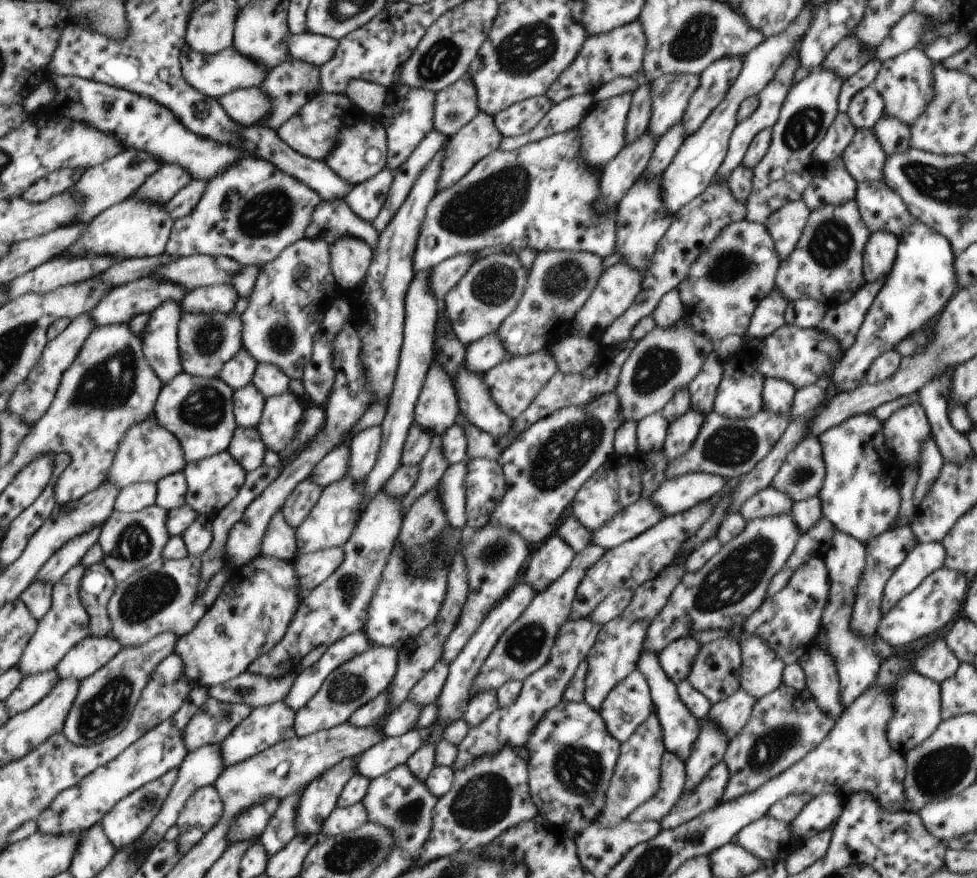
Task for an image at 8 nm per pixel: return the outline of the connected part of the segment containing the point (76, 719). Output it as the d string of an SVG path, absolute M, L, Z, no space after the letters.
M164 632L154 636L154 640L148 640L142 646L123 648L100 670L92 676L80 681L78 695L66 716L63 734L72 744L90 747L101 744L117 736L128 726L132 712L136 708L136 702L142 696L142 690L146 688L150 676L154 674L156 666L170 654L174 653L174 644L178 640L174 632Z

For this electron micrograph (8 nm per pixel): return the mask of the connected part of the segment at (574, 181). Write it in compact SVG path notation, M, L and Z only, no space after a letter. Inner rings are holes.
M578 127L568 130L568 132L557 133L547 137L542 141L526 144L514 151L504 151L497 149L495 152L488 154L482 158L466 176L462 176L454 186L446 188L446 190L437 191L426 208L424 221L420 226L420 234L416 240L416 250L414 250L413 268L414 274L420 272L428 272L434 266L441 264L444 260L458 256L458 254L468 254L479 251L483 248L494 248L501 244L512 249L516 254L522 248L532 248L536 250L536 254L540 252L592 252L598 256L605 258L616 253L616 212L617 210L608 210L608 212L598 212L594 208L594 202L600 198L600 174L596 168L584 164L580 160L580 130Z

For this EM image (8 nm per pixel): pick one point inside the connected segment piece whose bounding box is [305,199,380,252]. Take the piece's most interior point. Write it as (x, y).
(331, 220)

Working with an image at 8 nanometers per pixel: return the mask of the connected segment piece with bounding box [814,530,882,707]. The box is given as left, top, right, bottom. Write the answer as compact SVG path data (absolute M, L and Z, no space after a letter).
M836 531L832 536L832 548L828 550L827 556L823 559L826 562L826 570L830 576L830 602L824 612L822 628L818 630L815 644L820 644L828 654L832 652L836 658L836 668L840 682L840 698L842 704L848 707L850 702L854 702L858 696L864 693L864 690L876 680L878 668L880 668L880 658L874 654L874 636L856 636L850 630L850 616L852 616L852 604L854 604L854 588L858 586L862 572L865 566L866 544L860 543L856 538Z

